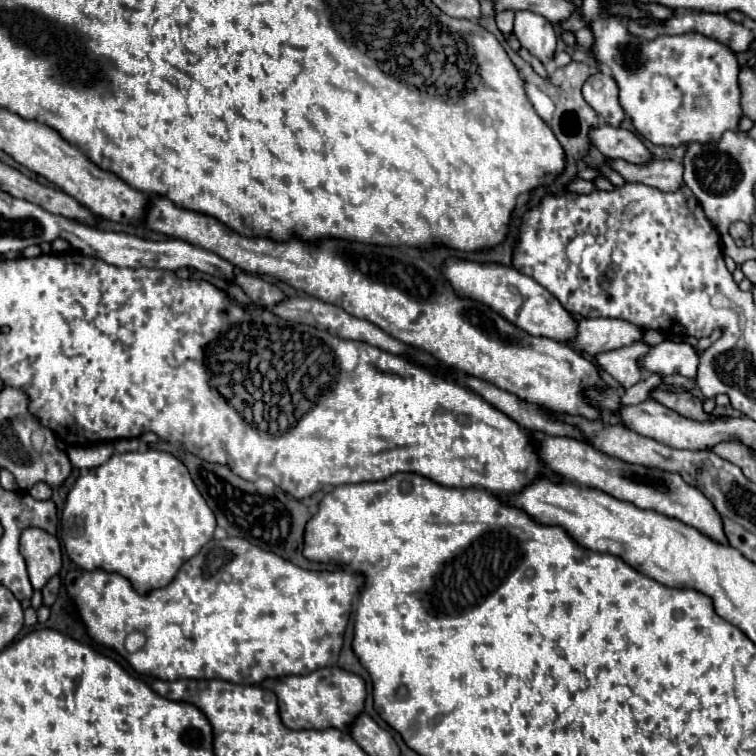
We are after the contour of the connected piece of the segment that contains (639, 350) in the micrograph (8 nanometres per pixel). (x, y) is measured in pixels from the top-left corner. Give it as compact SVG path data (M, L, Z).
M633 343L633 345L627 345L625 349L597 353L595 363L601 369L605 369L613 379L617 379L623 389L629 389L631 385L641 381L641 369L637 367L637 359L647 351L649 351L649 345Z

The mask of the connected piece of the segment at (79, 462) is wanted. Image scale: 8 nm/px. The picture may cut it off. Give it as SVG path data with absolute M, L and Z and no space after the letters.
M97 443L91 447L69 447L67 455L77 469L93 469L113 455L113 443Z

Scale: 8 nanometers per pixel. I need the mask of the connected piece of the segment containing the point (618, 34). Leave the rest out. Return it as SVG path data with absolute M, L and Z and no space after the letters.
M617 17L591 23L595 57L609 65L619 85L619 103L633 119L635 129L655 145L677 147L681 143L709 143L723 131L737 131L743 115L739 103L739 63L733 51L699 33L661 35L653 41L633 37Z

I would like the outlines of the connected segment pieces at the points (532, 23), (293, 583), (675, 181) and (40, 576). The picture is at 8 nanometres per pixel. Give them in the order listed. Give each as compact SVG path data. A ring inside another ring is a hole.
M529 11L515 13L515 37L519 43L535 55L543 65L547 65L553 55L555 55L555 45L557 45L557 35L555 29L545 17Z
M227 537L227 539L211 539L195 557L191 557L179 569L177 577L167 587L157 589L157 591L151 591L149 595L139 595L125 577L121 577L117 573L105 573L105 571L99 571L99 569L97 571L71 571L65 577L65 585L67 585L69 595L75 599L77 607L79 607L81 619L87 625L89 635L99 645L111 647L119 655L123 655L137 673L153 675L153 677L163 679L163 681L203 679L205 677L205 679L223 679L223 681L237 683L237 685L259 685L265 677L307 675L307 673L311 673L311 671L315 671L319 667L333 667L337 663L339 651L343 647L343 633L345 633L345 627L347 627L347 621L349 621L349 615L351 615L351 609L353 609L353 597L355 597L355 593L359 593L363 589L365 577L361 573L349 573L349 571L307 571L307 569L301 569L301 567L293 565L291 561L283 559L277 553L269 553L269 551L257 547L257 545L251 545L245 539ZM131 631L141 631L147 637L145 645L139 651L135 651L135 653L127 653L125 651L125 645L123 645L125 643L125 637Z
M651 157L645 165L633 165L623 159L607 159L607 165L625 181L639 181L661 191L675 191L683 183L683 165L677 161Z
M29 527L23 531L21 555L25 557L33 589L41 589L61 569L61 545L57 537L43 529Z

